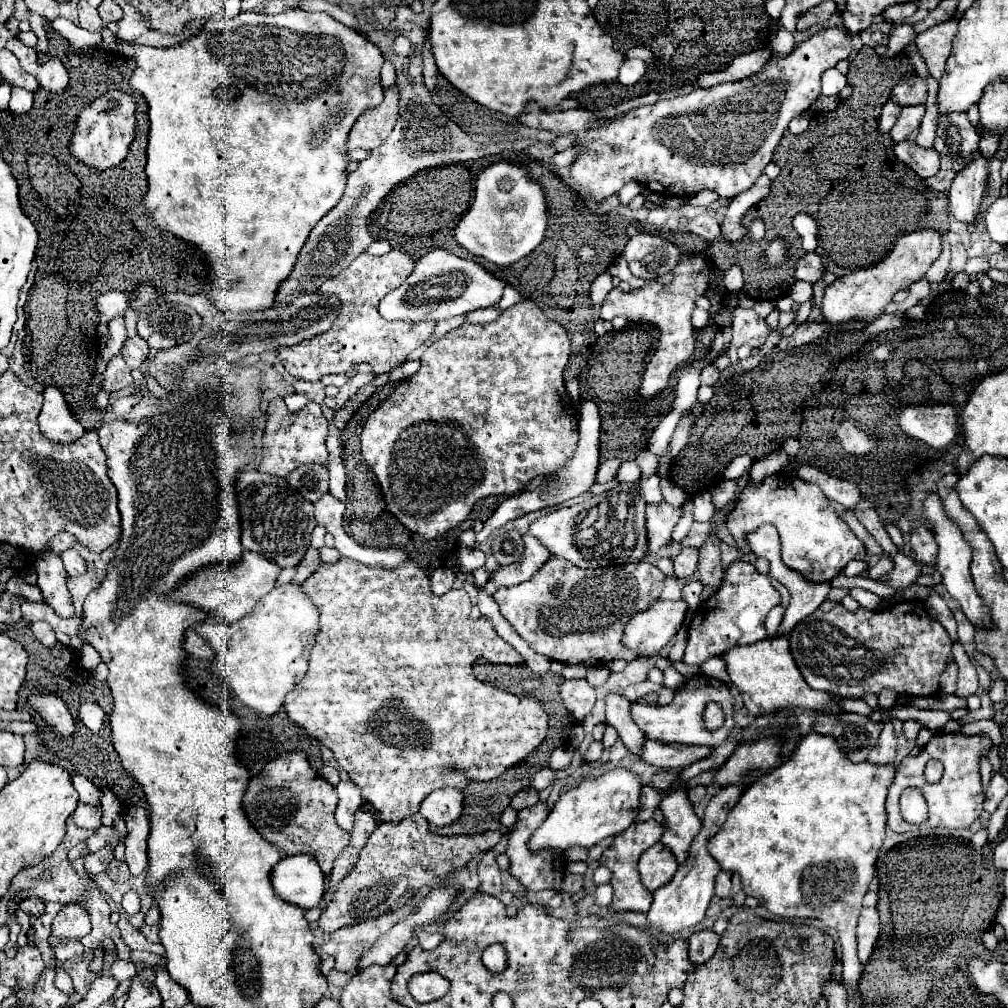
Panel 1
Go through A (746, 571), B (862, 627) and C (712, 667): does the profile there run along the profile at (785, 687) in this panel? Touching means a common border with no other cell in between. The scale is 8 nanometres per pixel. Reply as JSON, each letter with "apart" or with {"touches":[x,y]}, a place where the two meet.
{"A":{"touches":[743,644]},"B":{"touches":[800,670]},"C":{"touches":[725,668]}}

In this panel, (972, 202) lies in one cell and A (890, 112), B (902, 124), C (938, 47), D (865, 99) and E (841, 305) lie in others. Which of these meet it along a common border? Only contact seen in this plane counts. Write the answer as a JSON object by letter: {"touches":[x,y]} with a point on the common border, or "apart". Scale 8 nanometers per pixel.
{"A":"apart","B":"apart","C":"apart","D":{"touches":[947,203]},"E":"apart"}

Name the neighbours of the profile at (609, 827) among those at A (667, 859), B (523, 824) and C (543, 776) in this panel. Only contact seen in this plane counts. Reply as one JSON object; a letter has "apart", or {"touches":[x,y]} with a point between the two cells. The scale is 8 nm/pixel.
{"A":"apart","B":{"touches":[544,848]},"C":"apart"}

